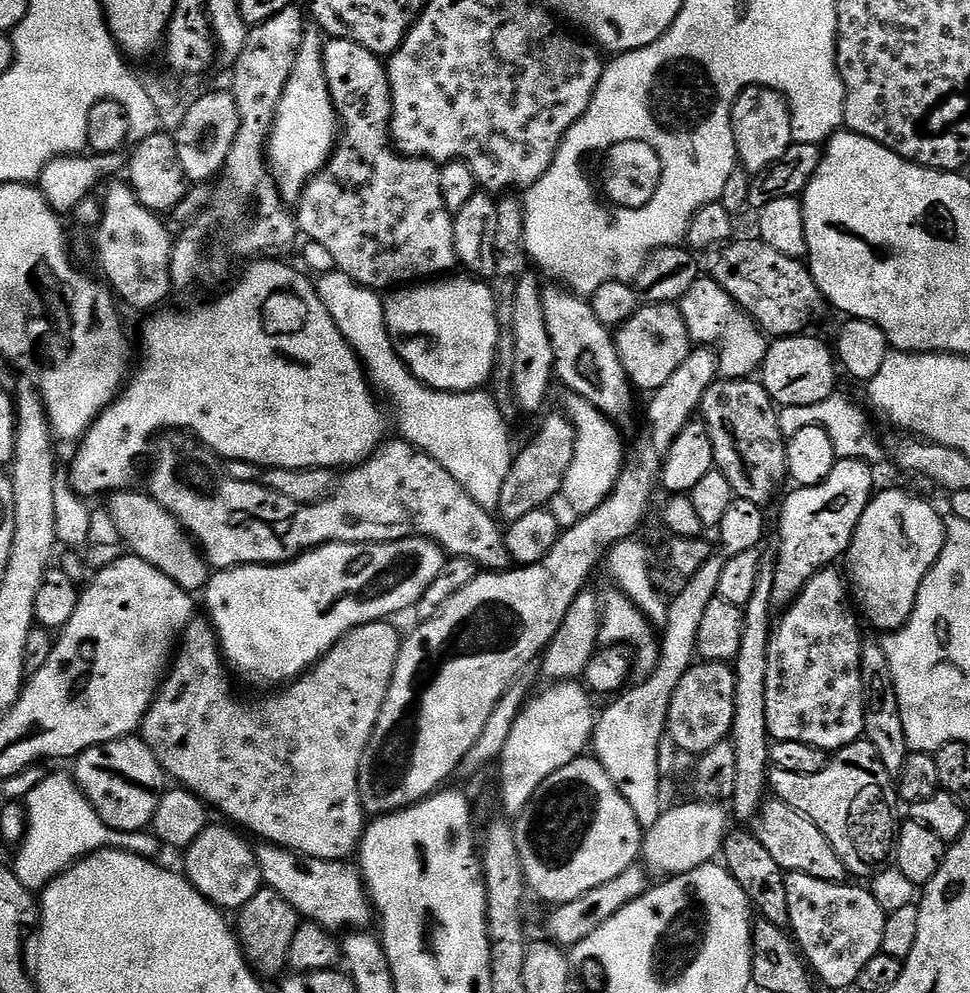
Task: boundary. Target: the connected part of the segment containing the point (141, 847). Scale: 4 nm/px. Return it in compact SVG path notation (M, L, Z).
M48 776L40 780L28 792L26 801L27 828L18 845L14 871L22 886L33 890L43 890L56 876L61 876L65 868L71 868L91 852L101 852L104 848L122 850L126 854L138 854L147 860L156 860L162 845L155 832L115 832L94 810L94 806L82 794L75 779L68 776Z

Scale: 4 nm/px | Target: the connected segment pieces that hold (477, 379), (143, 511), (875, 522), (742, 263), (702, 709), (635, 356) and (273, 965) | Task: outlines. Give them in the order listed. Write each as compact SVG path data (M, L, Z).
M459 275L432 278L415 286L400 286L389 291L384 300L388 337L392 339L398 358L412 371L413 376L439 392L475 392L483 389L492 379L492 367L496 361L500 327L494 310L492 289L479 278Z
M125 490L107 497L106 509L112 516L113 522L117 527L121 541L126 545L127 551L133 556L141 556L146 562L150 562L150 566L154 566L158 570L162 570L162 574L166 574L166 578L170 578L180 588L196 594L207 588L210 579L210 565L204 559L204 553L200 551L195 540L184 531L184 527L177 522L167 510L162 507L158 501L153 500L151 495L144 496L137 490Z
M896 488L890 489L889 492L877 491L866 506L858 522L858 530L854 530L854 538L846 553L846 561L848 560L846 576L850 581L851 595L858 605L859 615L865 621L868 619L880 634L897 632L912 617L918 590L926 574L942 554L944 521L945 517L936 513L934 505L927 504L926 501L919 500L908 492L899 492Z
M758 238L752 240L733 239L731 242L709 248L703 253L702 268L707 279L718 282L726 294L744 309L762 331L769 337L798 336L809 331L811 324L816 324L824 316L824 311L829 311L830 305L824 295L818 290L812 273L804 260L786 258L786 254L778 254L771 246L766 246Z
M696 662L692 669L678 682L678 690L674 690L674 698L670 698L668 711L667 739L677 749L689 752L692 758L699 758L709 752L718 742L729 739L732 730L732 719L736 709L736 673L724 662Z
M679 303L644 304L637 307L632 317L615 329L614 339L618 358L622 358L622 366L633 389L640 391L641 388L645 394L657 392L672 377L674 370L678 370L678 366L686 362L694 347Z
M262 886L258 894L254 894L254 898L250 898L250 902L238 910L237 916L240 917L236 924L234 920L234 931L240 941L244 959L252 971L261 977L279 977L288 968L290 945L294 943L294 934L298 934L302 917L294 910L294 906L290 906L290 902L286 902L286 898L282 898L282 894L266 886Z

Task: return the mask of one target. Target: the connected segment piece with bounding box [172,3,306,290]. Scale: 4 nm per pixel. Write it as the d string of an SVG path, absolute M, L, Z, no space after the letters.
M293 3L286 6L286 10L278 10L274 18L266 18L266 22L255 25L249 31L242 54L238 54L235 64L231 65L230 91L234 102L238 102L240 118L238 138L234 138L234 146L230 146L230 154L218 180L220 197L217 200L215 197L199 216L192 217L185 227L189 228L175 237L172 246L173 289L204 284L211 276L214 283L220 284L224 276L231 274L232 264L239 260L251 262L284 254L280 252L286 251L298 237L298 225L280 197L266 149L278 102L282 102L282 90L286 90L290 70L294 70L294 62L302 59L306 48L306 12L300 8Z

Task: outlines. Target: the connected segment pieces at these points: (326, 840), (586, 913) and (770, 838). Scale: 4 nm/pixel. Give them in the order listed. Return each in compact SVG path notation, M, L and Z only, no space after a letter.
M193 618L188 623L187 629L179 641L178 651L175 653L174 663L171 665L170 671L163 677L160 687L156 689L156 697L153 698L152 705L149 706L148 713L144 716L144 723L138 729L139 735L146 742L146 746L150 746L154 758L158 758L158 762L164 767L165 773L171 779L172 776L176 779L173 781L177 785L183 786L189 792L193 792L195 796L199 796L209 809L215 810L217 808L225 816L221 817L225 821L231 822L237 829L243 830L245 833L253 832L254 835L261 836L259 838L261 841L275 844L277 848L288 848L303 856L322 858L323 860L347 861L357 855L360 840L364 837L366 827L366 813L360 801L360 791L358 790L360 763L376 729L378 714L386 702L386 694L390 690L390 682L394 678L394 666L398 662L402 643L401 633L396 633L396 628L392 624L395 623L376 620L373 624L363 624L350 629L303 676L298 676L287 686L265 695L268 697L265 700L258 701L257 704L243 704L238 697L231 696L228 693L230 684L227 676L230 676L230 672L218 647L216 634L212 630L211 623L204 618L201 618L201 620L200 618Z
M643 863L631 864L629 868L622 870L622 874L618 874L618 878L610 878L610 882L602 882L602 886L586 890L582 898L574 898L565 904L555 905L548 916L547 939L565 950L575 948L578 942L590 938L590 934L594 934L594 930L598 930L602 922L614 918L614 914L618 914L622 906L630 906L630 902L642 898L642 894L646 894L653 884L653 877Z
M769 799L754 821L754 831L758 842L766 846L766 851L774 857L778 866L784 868L785 873L801 872L810 874L810 878L822 878L822 882L835 884L843 884L849 879L850 874L842 858L838 858L838 854L834 854L834 846L826 842L826 834L822 834L822 830L818 830L810 818L798 814L798 810L786 802Z

